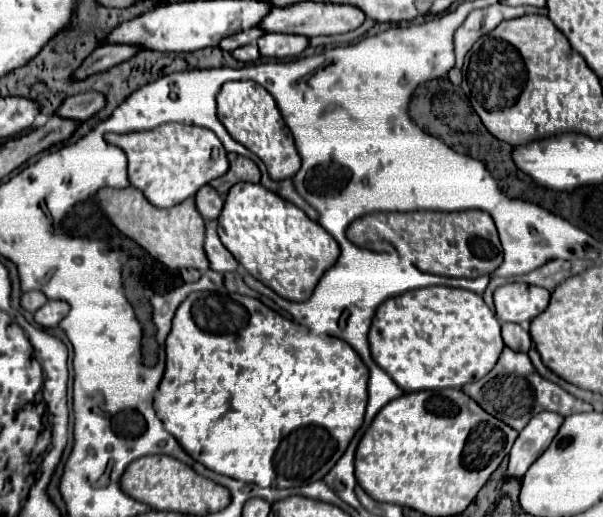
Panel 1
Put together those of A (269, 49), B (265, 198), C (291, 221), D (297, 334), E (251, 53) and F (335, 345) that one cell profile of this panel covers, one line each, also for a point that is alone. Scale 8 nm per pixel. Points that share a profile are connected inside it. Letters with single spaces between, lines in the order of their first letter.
A
B C
D F
E

